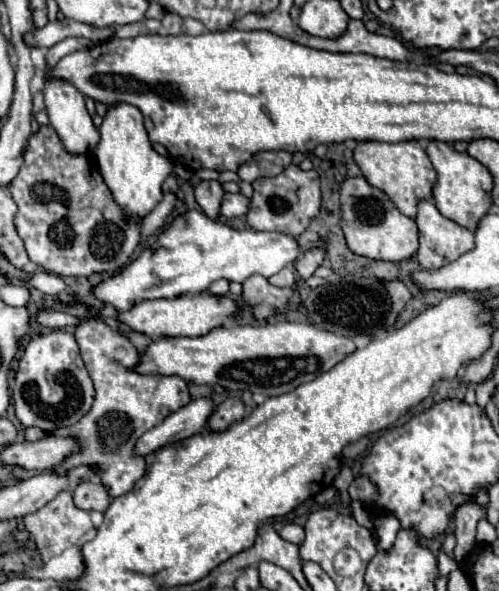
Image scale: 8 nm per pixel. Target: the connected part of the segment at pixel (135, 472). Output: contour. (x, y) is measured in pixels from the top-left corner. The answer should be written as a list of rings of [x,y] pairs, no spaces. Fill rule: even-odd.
[[[92,317],[92,319],[88,319],[88,321],[84,321],[82,325],[78,325],[76,327],[76,331],[74,331],[74,337],[76,337],[76,341],[78,341],[78,347],[80,347],[80,353],[82,353],[82,359],[84,359],[84,363],[86,363],[86,369],[88,369],[88,373],[90,373],[90,377],[92,377],[92,381],[94,381],[94,389],[96,389],[96,399],[94,399],[94,405],[92,405],[92,409],[78,421],[78,423],[74,423],[74,425],[68,425],[68,427],[62,427],[62,429],[54,429],[54,433],[50,433],[50,435],[56,435],[56,437],[78,437],[78,441],[82,441],[82,453],[74,453],[74,457],[66,457],[66,461],[62,461],[62,465],[58,465],[58,467],[54,467],[54,469],[74,469],[74,465],[94,465],[94,469],[98,469],[98,477],[100,477],[100,481],[102,481],[102,485],[108,489],[108,493],[110,493],[110,497],[112,499],[116,499],[116,497],[120,497],[122,493],[126,493],[126,491],[130,491],[132,489],[132,485],[146,473],[146,463],[144,463],[144,457],[138,457],[136,453],[134,453],[134,445],[138,443],[138,437],[142,437],[142,433],[146,433],[146,431],[150,431],[150,429],[154,429],[154,427],[158,427],[170,413],[176,413],[180,407],[184,407],[184,405],[188,405],[190,403],[190,393],[188,393],[188,387],[186,387],[186,383],[184,383],[184,379],[182,377],[176,377],[176,375],[170,375],[170,377],[166,377],[166,375],[142,375],[142,373],[138,373],[136,371],[136,367],[140,365],[140,361],[142,361],[142,355],[140,355],[140,351],[132,345],[132,341],[126,337],[126,335],[122,335],[120,331],[116,331],[116,329],[112,329],[112,327],[108,327],[102,319],[98,319],[98,317]]]

